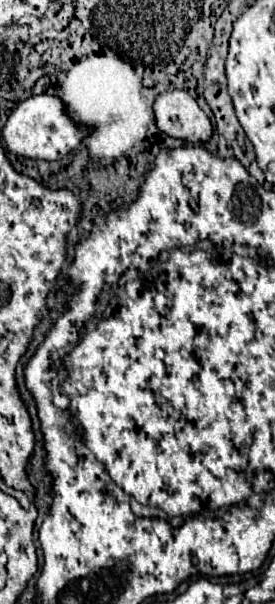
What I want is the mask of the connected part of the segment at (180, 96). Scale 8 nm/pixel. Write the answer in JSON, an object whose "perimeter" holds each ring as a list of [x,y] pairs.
{"perimeter":[[[169,90],[159,94],[153,110],[159,130],[171,138],[179,138],[191,144],[205,144],[213,136],[209,116],[185,90]]]}

